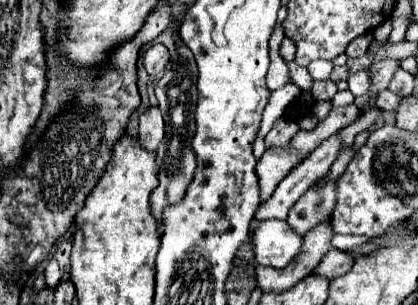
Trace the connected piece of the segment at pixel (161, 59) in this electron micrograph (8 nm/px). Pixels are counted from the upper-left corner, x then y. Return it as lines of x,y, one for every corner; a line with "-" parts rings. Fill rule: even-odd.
154,44
152,48
146,50
144,54
144,68
150,76
160,76
166,68
170,60
170,54
168,54
168,48
162,46
162,44

